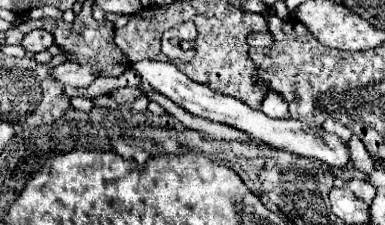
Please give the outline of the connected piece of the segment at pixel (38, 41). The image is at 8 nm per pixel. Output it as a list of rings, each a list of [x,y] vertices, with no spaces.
[[[32,30],[22,40],[22,46],[30,52],[42,52],[52,44],[54,44],[54,40],[52,40],[50,32],[46,32],[46,30]]]

